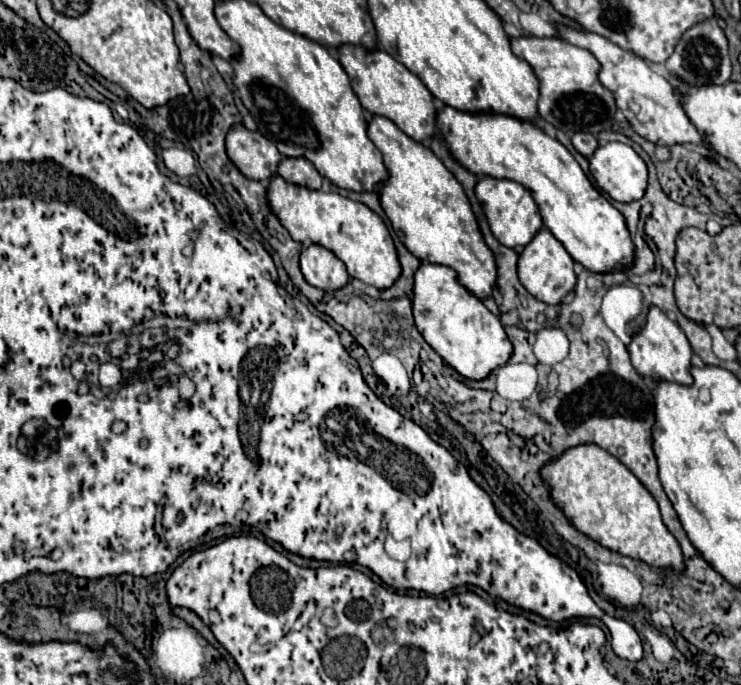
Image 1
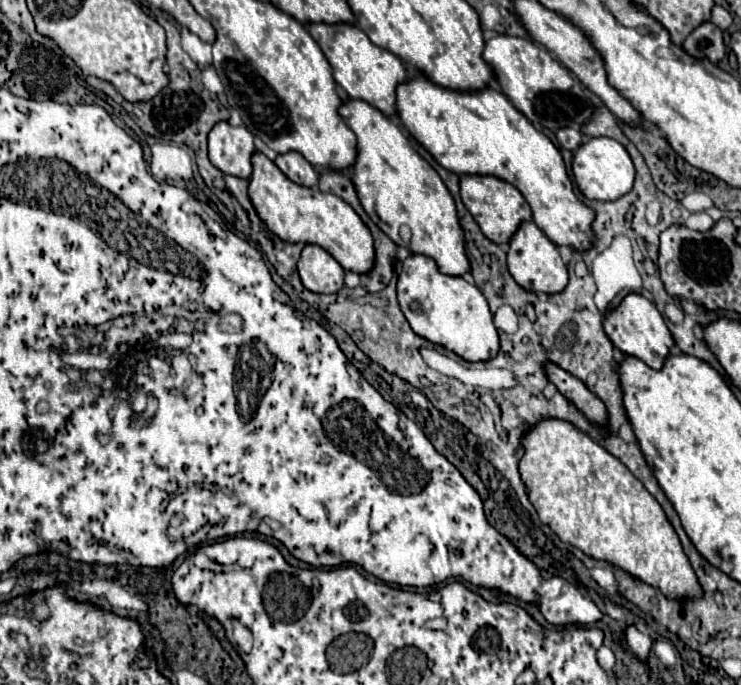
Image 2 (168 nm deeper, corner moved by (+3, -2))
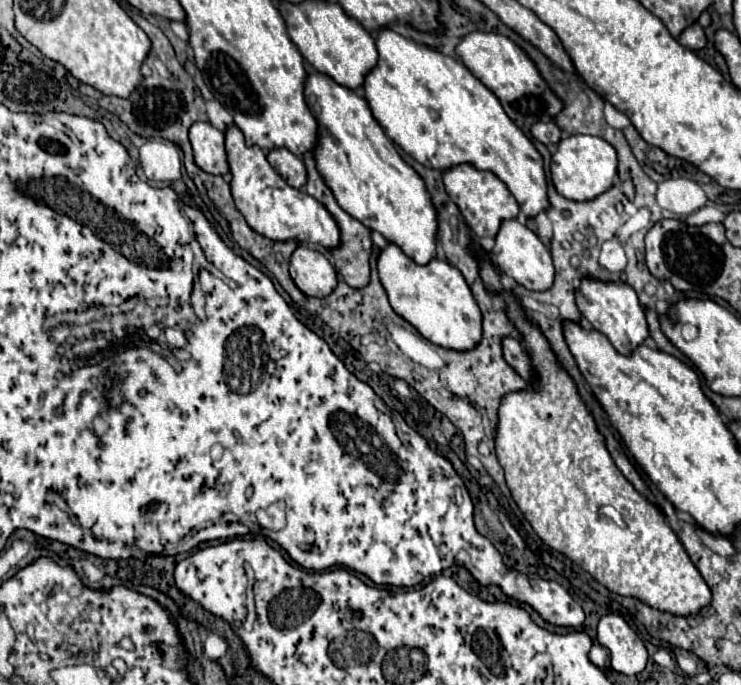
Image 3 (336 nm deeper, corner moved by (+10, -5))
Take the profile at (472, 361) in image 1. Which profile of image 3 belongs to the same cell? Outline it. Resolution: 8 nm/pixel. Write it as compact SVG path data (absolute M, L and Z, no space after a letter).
M388 245L378 257L380 281L392 309L406 319L424 339L438 347L470 351L482 339L482 313L462 273L454 265L434 259L430 265L416 265L398 245Z

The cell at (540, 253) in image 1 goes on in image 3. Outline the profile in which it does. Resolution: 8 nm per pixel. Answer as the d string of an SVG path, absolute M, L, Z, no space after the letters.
M518 219L502 221L502 227L496 235L496 245L490 255L494 255L494 263L500 269L500 273L512 277L518 285L530 291L546 291L554 283L554 263L548 247L538 239L538 235L532 229L518 223Z

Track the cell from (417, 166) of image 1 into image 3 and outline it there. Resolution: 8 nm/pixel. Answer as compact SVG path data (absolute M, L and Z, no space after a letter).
M314 71L308 75L304 93L306 93L306 103L318 121L318 147L314 151L316 165L326 185L330 185L338 205L342 205L346 213L362 221L362 225L366 225L368 229L382 233L388 243L398 245L418 265L428 265L432 259L436 259L438 213L432 205L430 193L422 177L400 157L394 143L378 125L364 95L346 89L342 85L334 85L330 77L322 77L322 73L314 73Z

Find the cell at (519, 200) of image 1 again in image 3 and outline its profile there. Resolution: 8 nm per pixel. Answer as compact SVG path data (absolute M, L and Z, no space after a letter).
M456 165L444 171L444 185L476 237L496 237L502 221L516 219L520 213L520 207L508 187L490 171L478 171L472 165Z

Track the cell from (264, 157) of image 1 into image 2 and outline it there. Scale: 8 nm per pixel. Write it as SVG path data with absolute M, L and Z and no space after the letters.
M217 122L209 132L209 160L225 174L249 178L253 152L253 134L245 126Z

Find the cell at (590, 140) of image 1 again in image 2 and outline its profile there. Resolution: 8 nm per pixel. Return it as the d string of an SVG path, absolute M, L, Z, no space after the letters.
M565 128L565 130L557 130L555 132L557 136L557 142L567 148L567 150L577 150L577 146L583 142L583 136L579 130L573 130L573 128Z

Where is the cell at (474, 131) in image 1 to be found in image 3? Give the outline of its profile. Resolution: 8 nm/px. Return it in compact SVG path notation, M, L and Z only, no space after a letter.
M382 29L376 39L378 47L378 65L372 73L368 73L364 81L364 97L376 117L376 121L386 129L386 135L400 145L408 155L412 155L418 163L448 171L456 165L468 163L482 171L492 171L498 179L506 183L514 199L518 201L522 213L534 219L538 213L550 209L548 201L548 183L544 173L544 159L532 145L532 141L516 127L516 123L504 113L498 97L482 85L462 63L456 59L408 39L392 29Z

